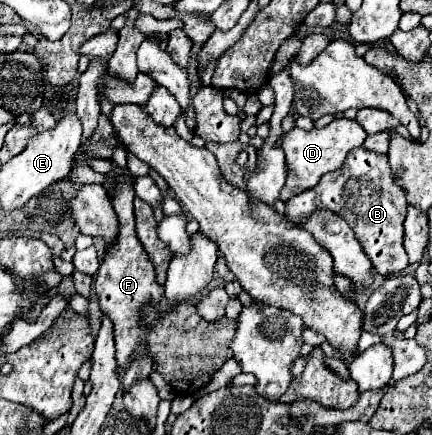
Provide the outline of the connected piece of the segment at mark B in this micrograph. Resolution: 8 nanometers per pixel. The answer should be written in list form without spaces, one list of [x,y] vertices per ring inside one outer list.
[[[353,148],[343,168],[321,178],[317,188],[290,198],[286,203],[286,218],[302,226],[316,209],[325,209],[343,216],[353,228],[361,248],[381,276],[395,276],[407,268],[407,252],[403,248],[403,220],[407,214],[405,192],[393,182],[389,160],[385,154]]]

